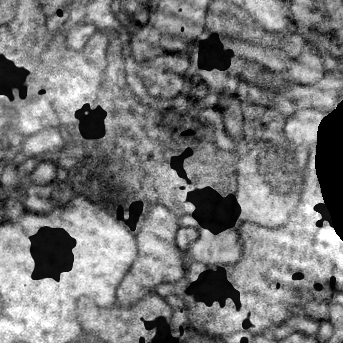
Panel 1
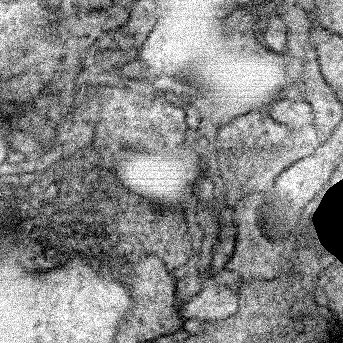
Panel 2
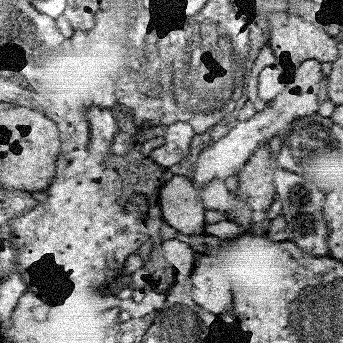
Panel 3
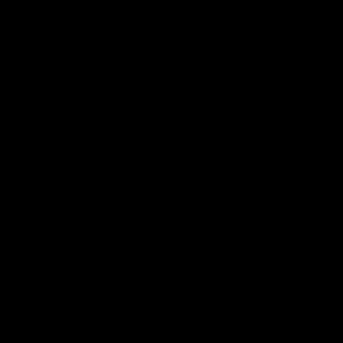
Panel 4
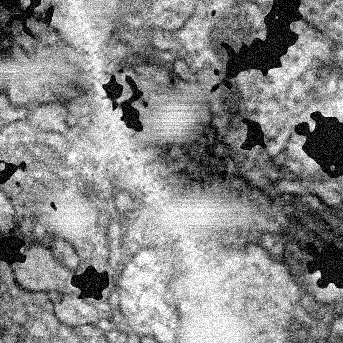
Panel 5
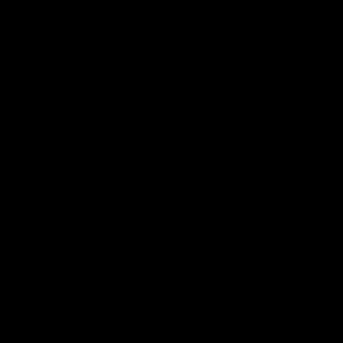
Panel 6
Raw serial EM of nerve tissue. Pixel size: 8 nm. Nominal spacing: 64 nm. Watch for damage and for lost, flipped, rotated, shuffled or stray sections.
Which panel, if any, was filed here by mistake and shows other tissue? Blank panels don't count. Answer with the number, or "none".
3

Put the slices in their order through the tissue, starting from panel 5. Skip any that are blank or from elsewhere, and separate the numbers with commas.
5, 2, 1

